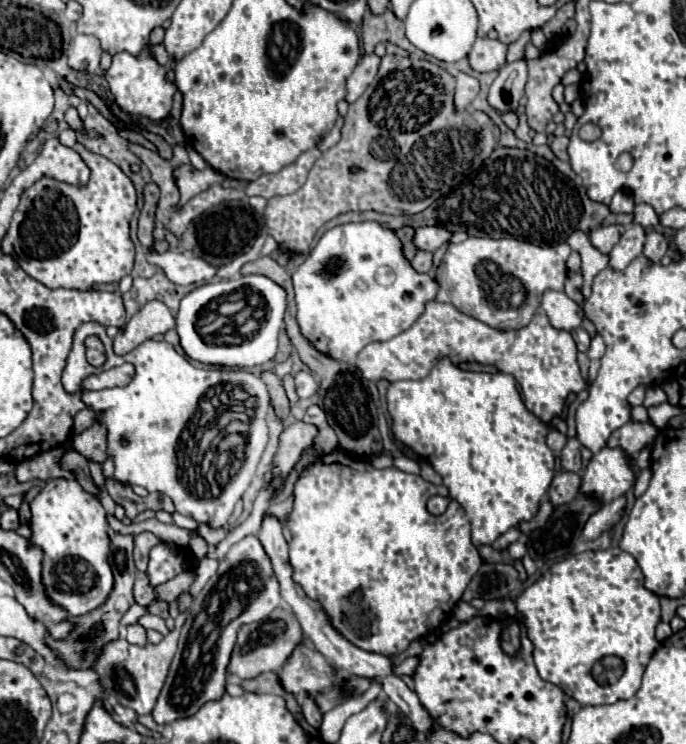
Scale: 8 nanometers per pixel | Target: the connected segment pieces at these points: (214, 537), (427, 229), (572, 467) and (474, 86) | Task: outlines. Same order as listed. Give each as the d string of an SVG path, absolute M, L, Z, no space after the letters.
M200 524L200 526L198 526L198 534L200 534L210 546L216 546L220 540L226 538L228 530L226 530L226 528L210 528L208 524Z
M422 226L422 228L416 228L416 236L414 236L414 244L420 248L420 250L426 250L426 252L434 252L436 248L440 248L442 244L448 244L450 242L450 232L446 228L440 228L440 226Z
M570 438L566 442L566 446L560 452L560 462L562 462L562 468L564 470L580 472L582 458L580 458L580 442L578 442L578 438Z
M460 72L460 74L456 76L456 96L454 96L456 108L458 108L458 110L468 108L470 102L476 98L478 90L480 90L478 80L476 80L474 76L470 76L470 74Z

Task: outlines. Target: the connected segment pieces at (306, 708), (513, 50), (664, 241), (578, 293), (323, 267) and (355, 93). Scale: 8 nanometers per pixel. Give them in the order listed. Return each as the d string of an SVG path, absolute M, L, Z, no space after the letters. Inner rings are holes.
M304 694L304 704L302 704L302 712L304 712L304 718L310 726L314 728L320 728L320 722L322 722L322 714L320 714L320 708L316 706L314 698Z
M526 30L516 42L512 42L508 46L508 62L514 62L514 60L520 60L522 58L522 52L524 52L524 46L530 42L530 32Z
M650 232L648 236L646 236L646 244L644 244L644 256L648 258L648 260L652 260L652 262L660 262L660 258L668 252L668 248L670 248L670 240L664 236L664 234L660 234L660 232Z
M580 272L568 274L568 280L566 280L566 294L575 302L581 302L583 300L582 285L583 276Z
M350 222L342 226L334 226L328 230L304 260L298 270L292 274L294 292L296 292L296 320L302 336L322 354L328 354L334 360L350 362L358 356L358 352L372 344L384 342L392 336L404 332L414 324L414 320L424 312L426 302L436 298L438 284L428 274L416 272L402 252L400 238L384 228L378 222ZM388 268L390 282L380 282L378 272Z
M374 52L362 56L362 60L358 62L358 66L354 68L354 72L346 80L346 84L348 84L346 100L348 102L354 102L358 96L362 96L362 92L374 80L374 76L378 72L378 66L380 66L380 56L376 56Z

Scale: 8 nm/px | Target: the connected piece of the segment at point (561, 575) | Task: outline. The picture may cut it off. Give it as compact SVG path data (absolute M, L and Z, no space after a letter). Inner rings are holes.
M608 548L574 554L554 564L536 584L526 588L516 600L516 608L526 616L528 636L534 644L534 662L544 680L560 686L586 706L614 704L638 692L644 668L658 648L654 628L660 622L660 600L644 588L644 574L628 552ZM614 656L622 660L622 670L614 670Z

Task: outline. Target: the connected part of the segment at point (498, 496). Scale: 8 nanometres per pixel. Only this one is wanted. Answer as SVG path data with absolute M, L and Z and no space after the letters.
M442 358L424 380L390 384L386 400L396 442L426 458L442 476L450 496L464 508L472 524L474 546L492 544L512 526L536 516L540 498L554 476L554 454L546 446L550 426L526 410L518 388L514 388L514 376L504 372L470 372L452 364L450 358Z

